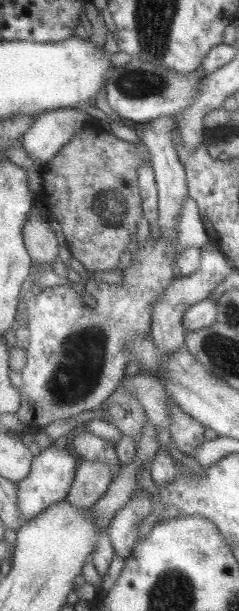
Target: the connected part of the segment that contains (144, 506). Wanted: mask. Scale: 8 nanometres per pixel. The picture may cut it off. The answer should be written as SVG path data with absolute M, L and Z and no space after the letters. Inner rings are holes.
M141 489L139 500L130 500L126 505L116 511L114 518L108 525L110 539L113 540L115 555L119 555L124 561L135 552L139 536L140 523L144 521L147 513L152 510L147 493Z

